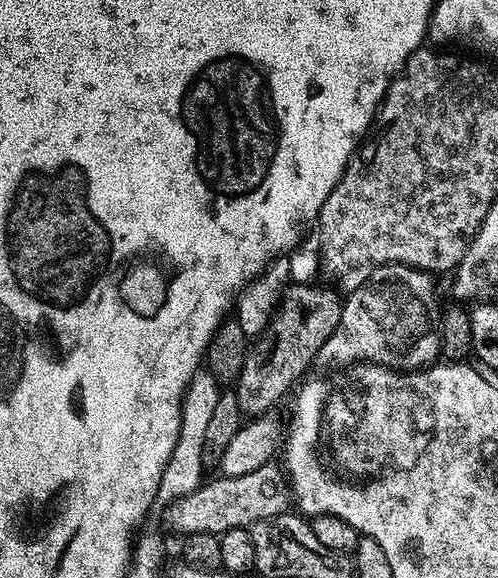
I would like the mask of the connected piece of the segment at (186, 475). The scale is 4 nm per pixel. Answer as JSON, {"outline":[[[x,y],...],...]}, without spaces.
{"outline":[[[200,370],[189,382],[189,386],[183,395],[181,406],[181,430],[177,438],[177,446],[173,448],[173,454],[165,468],[165,474],[161,476],[161,486],[157,490],[157,501],[160,505],[176,505],[198,490],[205,480],[205,469],[201,462],[201,449],[204,447],[204,433],[208,427],[208,421],[212,418],[221,393],[221,385],[210,372]]]}

